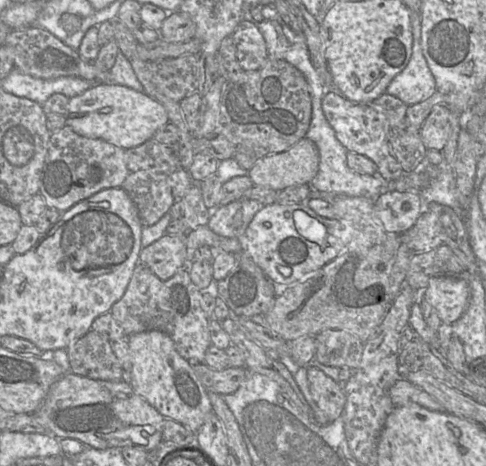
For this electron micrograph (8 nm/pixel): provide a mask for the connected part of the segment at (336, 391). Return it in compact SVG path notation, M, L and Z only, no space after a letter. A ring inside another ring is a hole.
M307 366L309 389L318 408L324 412L329 422L343 415L347 395L338 382L321 370Z

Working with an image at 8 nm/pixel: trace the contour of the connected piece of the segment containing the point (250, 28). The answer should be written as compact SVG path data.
M242 20L232 34L236 46L236 61L245 71L263 67L268 60L265 39L254 23Z

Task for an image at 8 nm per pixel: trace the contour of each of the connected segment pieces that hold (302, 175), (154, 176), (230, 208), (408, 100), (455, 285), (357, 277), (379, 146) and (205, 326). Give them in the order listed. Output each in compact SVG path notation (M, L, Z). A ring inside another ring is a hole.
M302 138L288 150L267 155L248 170L254 185L280 191L290 186L310 184L319 168L316 144Z
M178 160L178 164L161 164L127 175L122 188L135 204L143 227L158 222L175 203L172 174L179 168Z
M244 198L226 205L218 205L212 210L207 226L220 236L240 238L263 206L256 200Z
M410 12L413 36L412 54L407 66L387 86L386 92L408 106L424 101L436 91L436 83L421 48L421 15Z
M463 276L433 277L422 292L442 322L453 324L465 312L470 297L469 281Z
M312 189L310 198L320 198L332 205L334 219L340 224L343 251L307 278L280 289L265 319L269 328L288 342L334 329L354 335L365 343L377 331L390 308L390 278L399 234L388 232L378 222L373 200L369 198Z
M330 91L325 93L322 98L321 106L325 118L333 128L335 135L340 143L347 149L347 151L364 155L372 160L377 165L377 175L383 178L386 182L394 182L395 180L399 179L404 173L411 173L404 172L401 165L389 151L389 125L384 114L382 114L381 112L377 112L369 105L355 103L345 98L338 91Z
M138 263L124 295L113 304L110 313L127 336L150 330L166 333L173 340L178 353L194 366L204 363L206 350L212 345L210 320L202 309L201 295L185 267L171 278L161 280L147 266Z

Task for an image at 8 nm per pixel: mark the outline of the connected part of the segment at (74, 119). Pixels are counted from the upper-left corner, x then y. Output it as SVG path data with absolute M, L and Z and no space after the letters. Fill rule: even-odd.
M104 82L97 83L82 94L70 98L67 125L77 134L104 140L124 150L139 146L169 122L163 105L147 95L127 86Z

